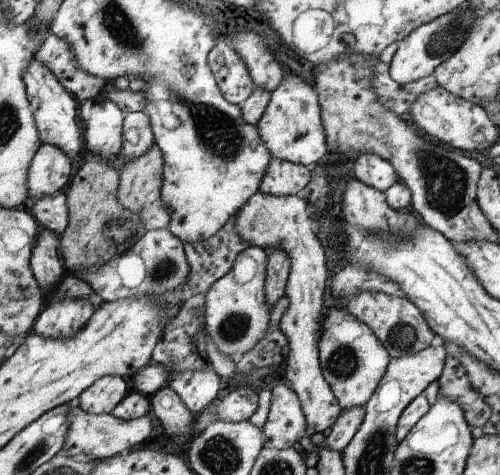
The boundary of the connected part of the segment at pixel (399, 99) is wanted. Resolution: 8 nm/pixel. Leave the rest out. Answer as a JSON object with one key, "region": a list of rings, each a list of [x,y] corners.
{"region":[[[378,56],[372,57],[372,67],[375,69],[375,80],[372,82],[372,89],[379,94],[385,108],[395,114],[412,113],[412,108],[424,91],[430,91],[438,87],[438,80],[435,74],[427,76],[423,81],[412,82],[401,85],[393,80],[390,75],[390,64],[383,63]]]}

